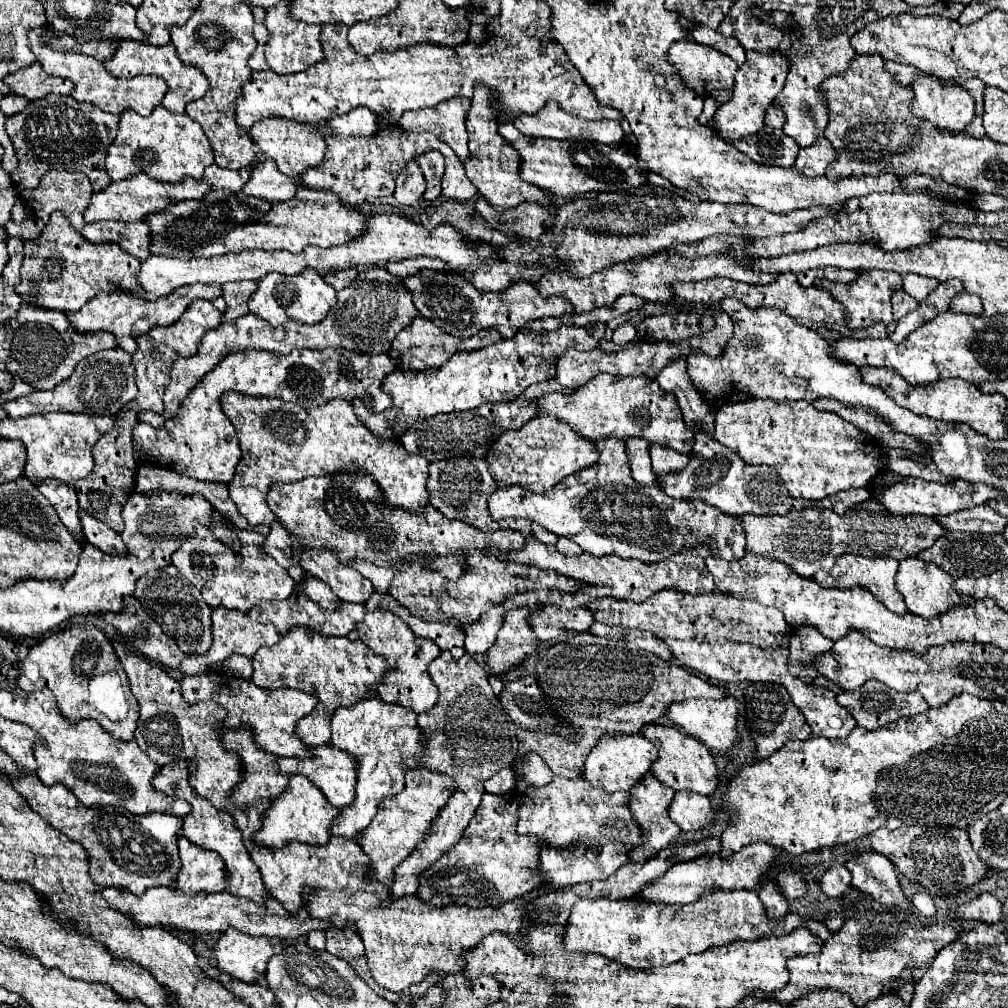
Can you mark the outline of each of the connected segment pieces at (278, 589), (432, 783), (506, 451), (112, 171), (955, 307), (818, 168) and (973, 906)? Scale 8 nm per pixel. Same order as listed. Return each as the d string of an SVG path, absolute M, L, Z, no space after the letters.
M196 526L196 534L182 542L182 546L172 554L172 564L192 586L200 590L204 602L210 608L224 606L240 612L250 612L260 602L290 598L294 594L296 582L282 566L278 566L278 562L274 562L274 558L262 554L264 534L258 534L254 530L236 530L236 534L242 542L240 554L234 554L226 544L218 542L214 534L206 530L206 526Z
M420 768L418 772L406 774L406 788L396 796L384 798L378 806L378 814L362 832L360 845L371 861L372 878L382 882L384 886L390 886L390 878L394 878L394 868L404 862L404 858L408 858L416 850L418 842L430 832L432 820L438 818L440 810L446 806L454 790L454 780L438 770Z
M546 414L532 418L520 430L506 430L488 450L490 474L500 488L518 484L524 490L536 492L536 494L544 494L546 490L554 488L568 474L574 474L586 466L592 466L596 460L598 460L598 452L594 450L592 442L586 442L582 436L574 434L574 430L570 430L570 426L566 426L566 422L560 422L556 416L546 416Z
M158 106L150 118L134 112L122 112L120 130L106 154L106 172L112 180L126 180L136 174L146 174L162 182L180 182L186 176L202 180L204 170L214 164L212 146L204 130L188 114L172 114Z
M960 292L952 302L950 302L950 312L960 312L960 314L982 314L982 300L974 294Z
M820 138L818 144L808 146L808 148L800 148L794 168L800 170L808 178L816 178L826 172L828 164L832 164L834 158L836 158L836 152L834 152L832 144L826 138Z
M980 894L978 900L972 900L966 906L960 906L956 914L966 922L998 922L1002 916L1002 902L994 894Z

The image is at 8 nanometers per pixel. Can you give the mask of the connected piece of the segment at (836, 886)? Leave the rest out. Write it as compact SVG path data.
M838 864L838 866L832 866L820 880L820 886L822 890L832 896L832 898L838 898L838 894L846 894L850 890L850 870L844 866L844 864Z

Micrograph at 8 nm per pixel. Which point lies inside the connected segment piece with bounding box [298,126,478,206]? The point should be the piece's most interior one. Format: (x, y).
(356, 168)

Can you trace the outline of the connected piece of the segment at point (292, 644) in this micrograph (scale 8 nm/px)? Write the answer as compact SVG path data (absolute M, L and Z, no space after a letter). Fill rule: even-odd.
M296 626L288 630L288 634L278 644L264 646L262 650L258 650L258 654L252 658L252 664L254 664L252 682L256 686L268 688L268 690L276 690L280 686L298 688L318 698L318 706L314 708L314 712L302 718L302 722L298 722L298 734L310 746L326 746L330 742L330 718L334 711L340 706L354 706L362 698L374 698L374 686L384 682L384 676L388 670L386 658L380 654L374 654L364 642L358 642L358 640L352 642L348 638L326 638L318 634L316 630L310 630L304 626Z

